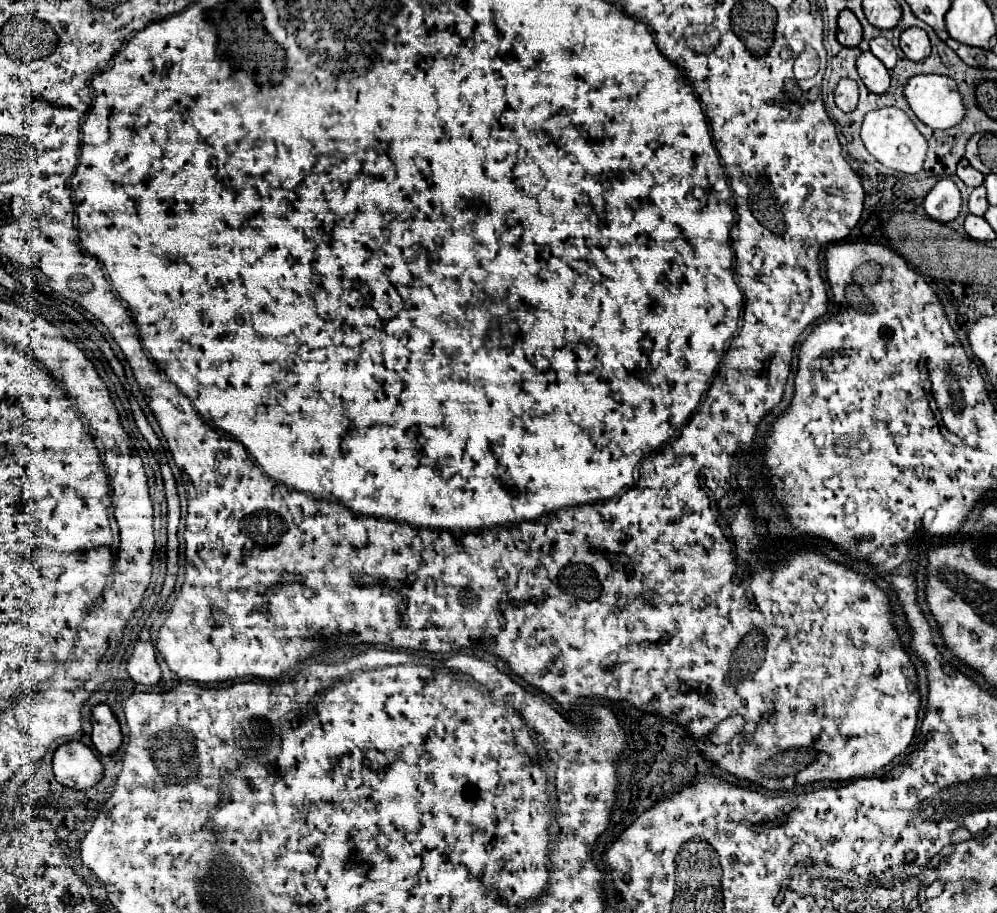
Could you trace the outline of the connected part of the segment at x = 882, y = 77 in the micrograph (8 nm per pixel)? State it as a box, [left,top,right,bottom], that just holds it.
[857,52,889,94]

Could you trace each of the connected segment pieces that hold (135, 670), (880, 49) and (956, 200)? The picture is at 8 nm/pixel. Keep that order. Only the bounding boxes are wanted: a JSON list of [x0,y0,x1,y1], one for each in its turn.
[[127,630,161,686],[869,36,897,70],[925,180,961,222]]

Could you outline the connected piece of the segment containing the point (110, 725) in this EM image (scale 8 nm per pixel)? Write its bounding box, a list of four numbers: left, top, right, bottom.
[91,704,123,756]

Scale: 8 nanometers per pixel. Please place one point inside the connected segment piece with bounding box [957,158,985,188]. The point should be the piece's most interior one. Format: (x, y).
(965, 171)

